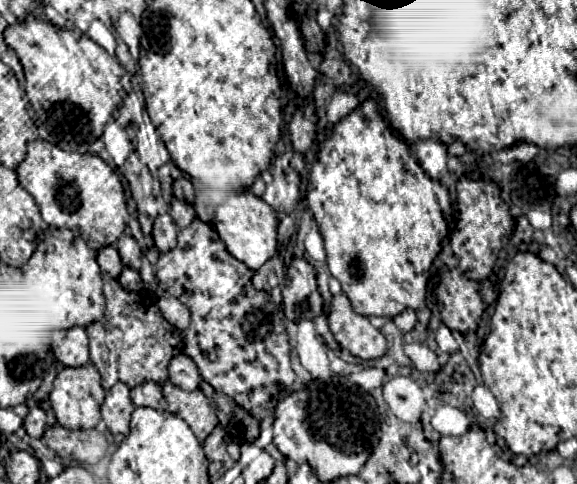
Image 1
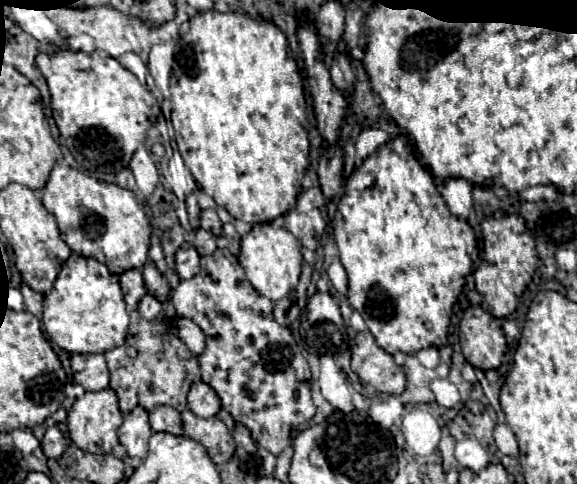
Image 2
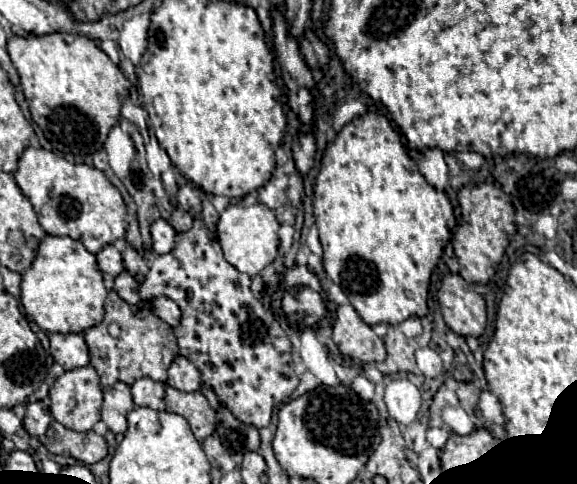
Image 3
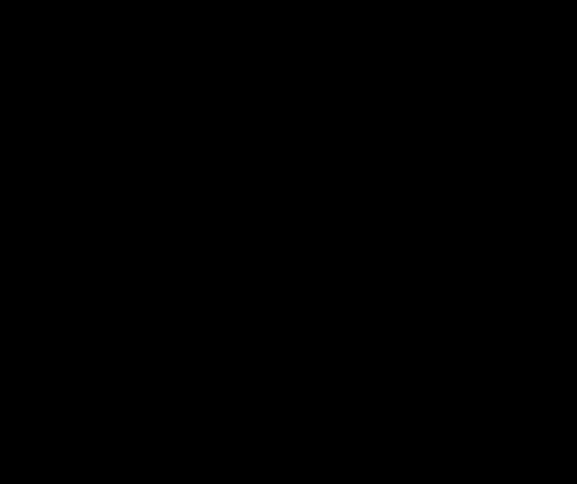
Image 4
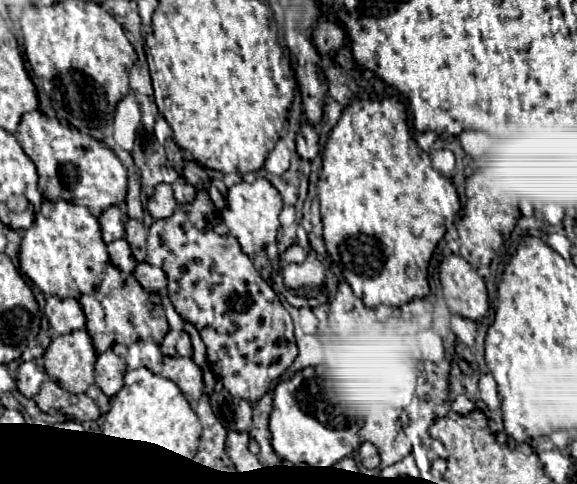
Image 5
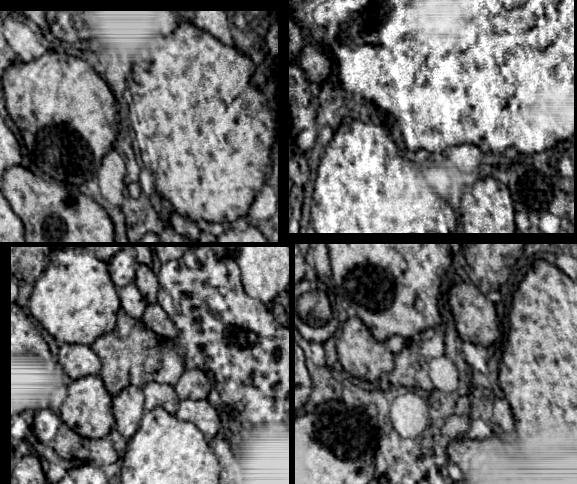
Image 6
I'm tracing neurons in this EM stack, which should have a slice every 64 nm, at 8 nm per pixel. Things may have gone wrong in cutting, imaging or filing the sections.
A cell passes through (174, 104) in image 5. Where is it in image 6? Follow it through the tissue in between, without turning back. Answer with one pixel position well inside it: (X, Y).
(203, 129)

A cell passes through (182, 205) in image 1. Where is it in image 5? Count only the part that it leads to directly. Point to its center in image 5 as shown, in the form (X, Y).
(185, 194)

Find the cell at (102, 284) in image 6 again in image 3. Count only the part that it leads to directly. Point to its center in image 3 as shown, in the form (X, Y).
(63, 292)

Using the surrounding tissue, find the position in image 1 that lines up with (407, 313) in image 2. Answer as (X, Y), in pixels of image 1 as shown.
(385, 280)

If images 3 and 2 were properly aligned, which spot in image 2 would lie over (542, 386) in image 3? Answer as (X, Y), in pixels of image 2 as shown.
(560, 423)

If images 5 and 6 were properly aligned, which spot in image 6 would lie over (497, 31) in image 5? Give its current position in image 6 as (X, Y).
(484, 44)

